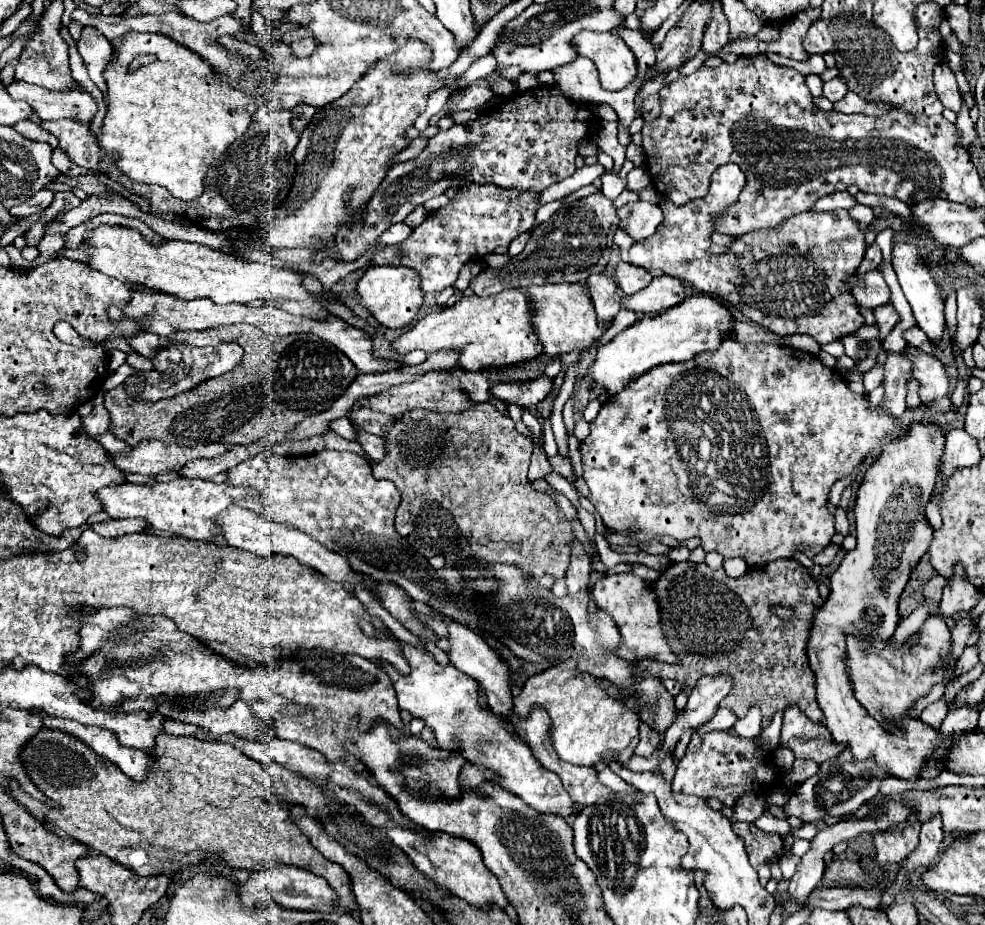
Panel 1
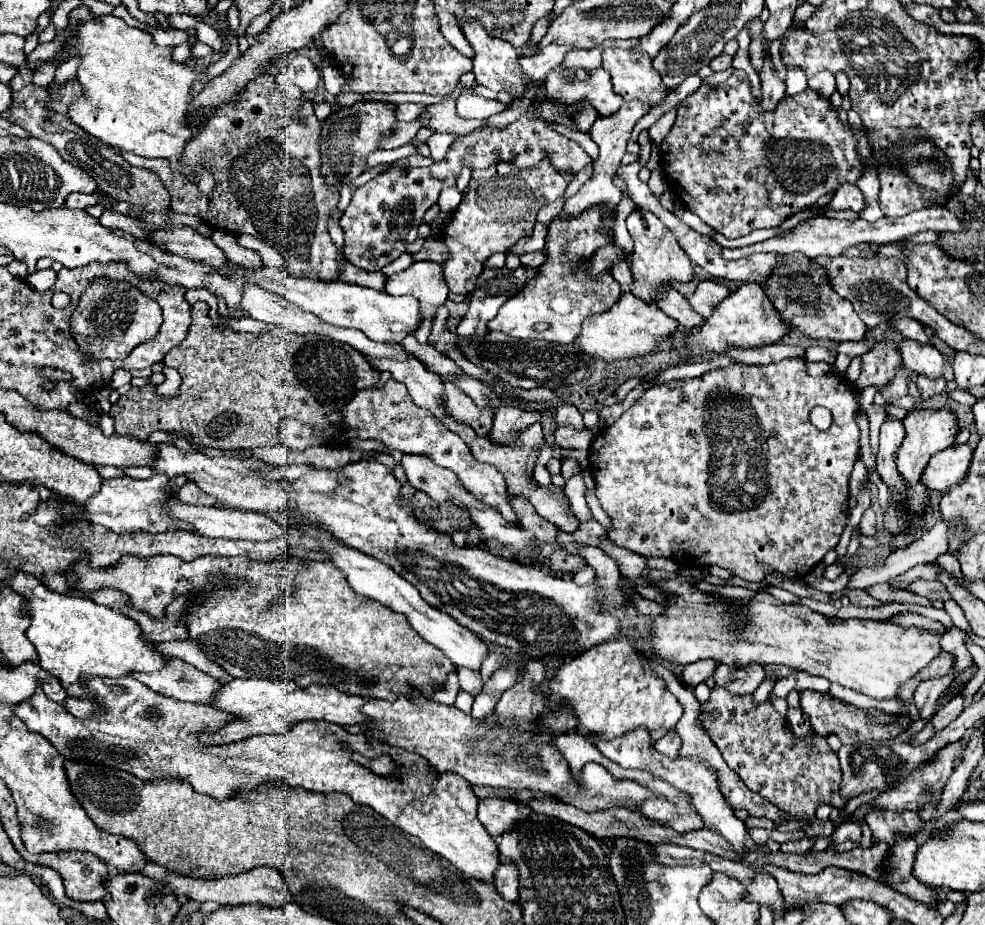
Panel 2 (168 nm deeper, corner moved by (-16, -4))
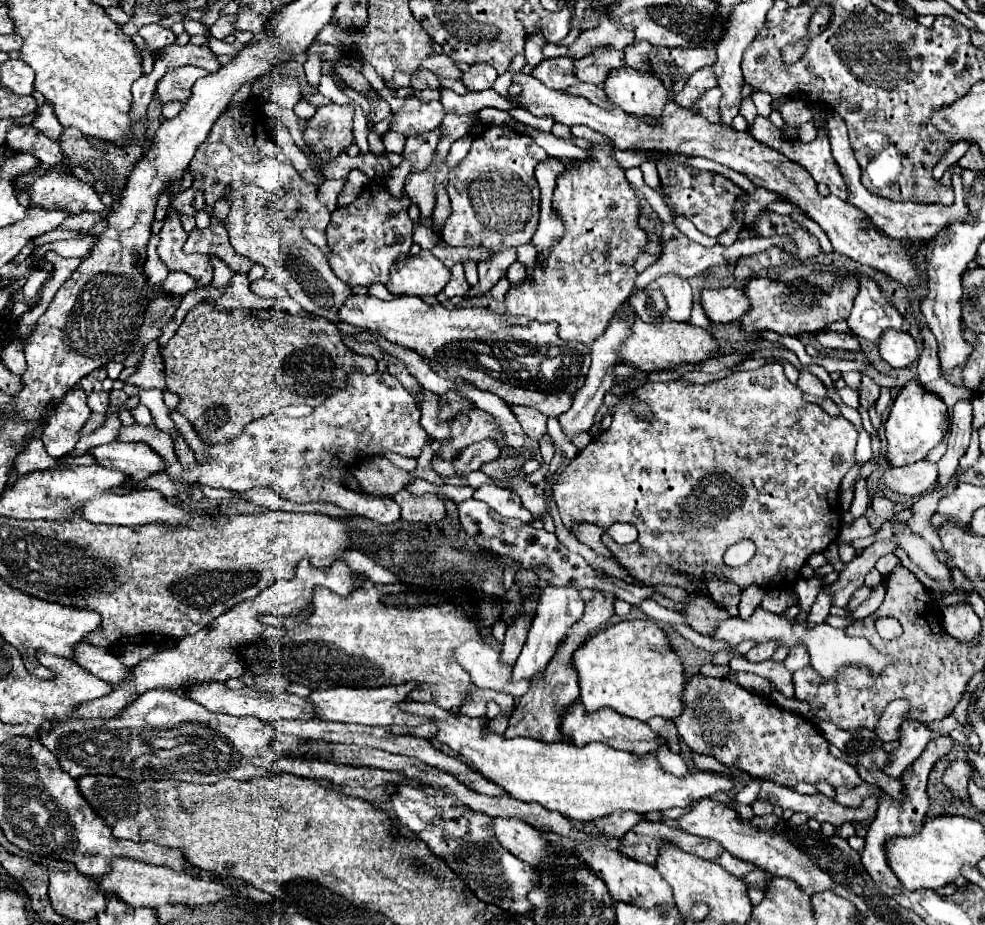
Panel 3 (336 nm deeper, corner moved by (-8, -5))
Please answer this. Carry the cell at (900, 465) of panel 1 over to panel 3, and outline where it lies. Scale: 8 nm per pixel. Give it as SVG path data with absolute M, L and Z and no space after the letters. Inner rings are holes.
M916 380L906 382L898 392L890 416L886 420L886 440L888 440L888 462L890 466L904 466L918 460L924 460L926 454L944 438L948 432L948 408L940 396L924 390Z

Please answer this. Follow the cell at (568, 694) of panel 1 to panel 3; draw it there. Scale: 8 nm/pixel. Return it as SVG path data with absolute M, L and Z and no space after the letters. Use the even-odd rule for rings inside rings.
M648 618L622 620L612 624L598 634L590 636L574 652L574 666L580 678L580 698L588 712L596 712L598 708L614 708L618 714L632 714L632 718L648 722L652 716L676 718L682 710L682 690L684 690L684 666L682 658L672 650L666 632Z

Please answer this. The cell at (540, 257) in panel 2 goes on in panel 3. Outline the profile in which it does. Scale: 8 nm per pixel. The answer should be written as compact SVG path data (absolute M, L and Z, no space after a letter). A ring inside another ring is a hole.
M514 262L514 264L508 268L508 272L506 272L506 280L510 282L510 286L516 286L516 282L522 282L524 276L526 276L526 266L522 266L522 264L518 264L518 262Z

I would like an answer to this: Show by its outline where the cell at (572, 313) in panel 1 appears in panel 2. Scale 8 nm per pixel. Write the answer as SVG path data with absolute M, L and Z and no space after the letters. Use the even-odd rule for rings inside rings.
M628 291L620 295L620 299L616 301L616 305L612 305L612 309L598 313L596 317L588 317L588 321L584 321L576 345L580 347L580 353L586 357L618 361L618 359L638 357L658 349L660 341L668 341L676 333L676 329L678 329L678 321L670 319L654 303L640 301L636 295Z

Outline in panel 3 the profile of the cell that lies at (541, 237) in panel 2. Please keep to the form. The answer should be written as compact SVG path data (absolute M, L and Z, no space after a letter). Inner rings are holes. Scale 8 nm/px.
M506 248L498 254L494 254L492 260L488 262L480 262L478 264L478 274L480 274L480 280L478 284L470 286L468 294L464 294L464 298L474 298L476 296L476 290L484 290L484 292L490 292L490 288L506 274L508 266L516 262L516 248Z

